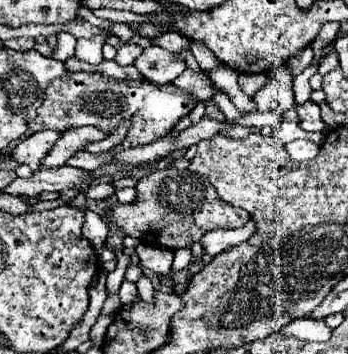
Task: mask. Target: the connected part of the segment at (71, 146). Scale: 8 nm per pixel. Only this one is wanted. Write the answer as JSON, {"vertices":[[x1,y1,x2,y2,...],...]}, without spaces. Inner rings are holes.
{"vertices":[[82,126,80,130,68,130,68,134,62,134,58,142,50,148,50,152,42,158,40,170,52,170,64,166,76,152,80,152,90,142,100,142,104,134,100,130,92,130,92,126]]}

